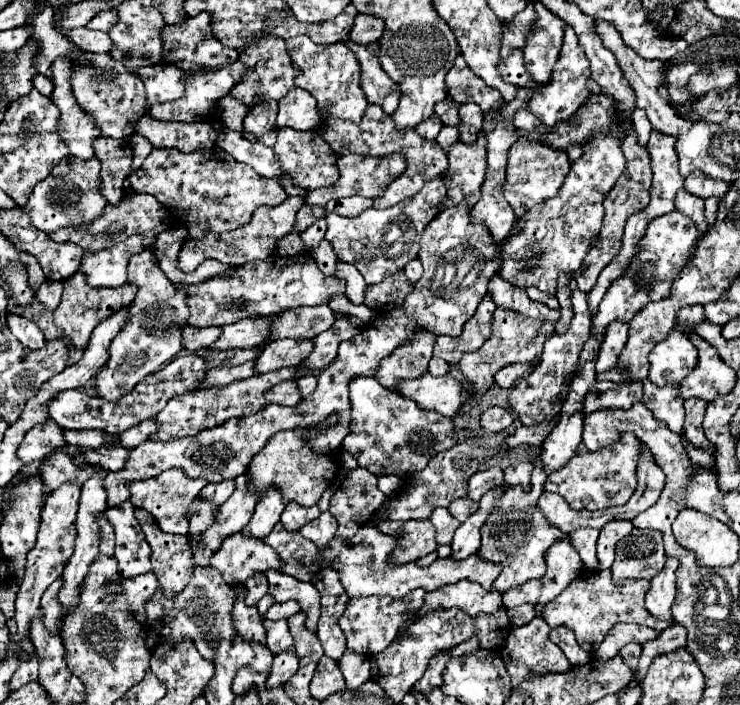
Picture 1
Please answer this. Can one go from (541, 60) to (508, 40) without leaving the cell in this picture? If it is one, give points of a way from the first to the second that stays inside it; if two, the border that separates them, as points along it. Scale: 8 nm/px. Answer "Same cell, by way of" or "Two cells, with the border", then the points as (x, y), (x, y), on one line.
Two cells, with the border (523, 49), (528, 33), (530, 33), (532, 25), (534, 24), (534, 21), (536, 21), (537, 19), (537, 14), (535, 14), (533, 8), (533, 2)

